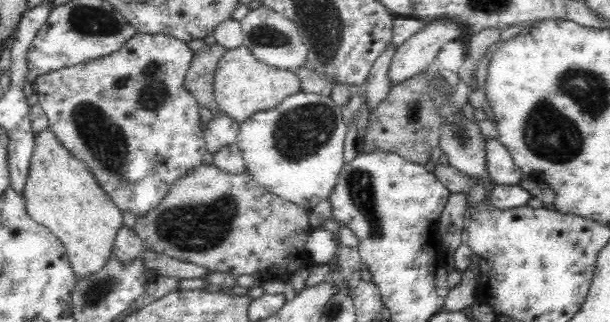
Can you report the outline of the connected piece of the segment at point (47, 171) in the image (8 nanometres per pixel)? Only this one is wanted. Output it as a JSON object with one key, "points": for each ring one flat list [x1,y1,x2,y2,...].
{"points":[[49,128,35,136,23,196,27,214,57,236,57,240,61,240,77,280,95,276,107,266,107,262,113,258,115,238,123,226,123,210,119,210,113,198,101,190,97,178,89,172,85,162,57,142,57,136]]}

